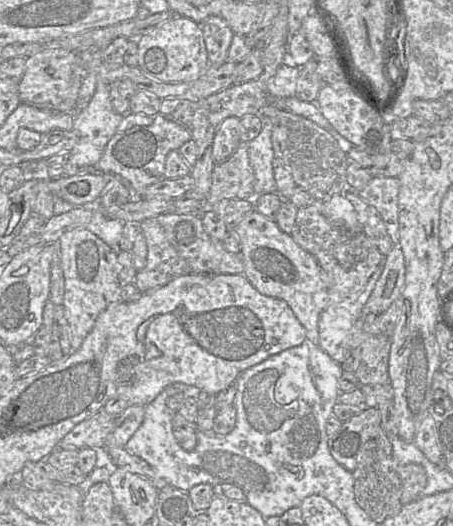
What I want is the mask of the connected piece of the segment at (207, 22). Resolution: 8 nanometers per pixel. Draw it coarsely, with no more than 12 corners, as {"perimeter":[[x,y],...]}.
{"perimeter":[[218,16],[199,24],[211,66],[227,62],[235,35]]}

